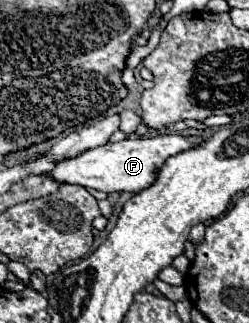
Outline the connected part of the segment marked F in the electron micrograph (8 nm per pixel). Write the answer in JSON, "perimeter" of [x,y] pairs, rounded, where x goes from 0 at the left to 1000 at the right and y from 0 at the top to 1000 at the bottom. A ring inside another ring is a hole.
{"perimeter":[[[683,415],[683,421],[618,421],[618,427],[498,427],[490,440],[458,446],[418,446],[378,464],[353,464],[345,477],[321,477],[313,489],[249,495],[201,539],[201,551],[257,563],[257,570],[313,570],[337,582],[386,582],[410,594],[562,594],[627,563],[635,526],[659,514],[667,489],[723,477],[739,464],[787,458],[795,440],[723,415]]]}

